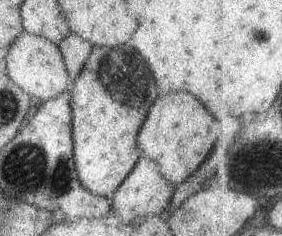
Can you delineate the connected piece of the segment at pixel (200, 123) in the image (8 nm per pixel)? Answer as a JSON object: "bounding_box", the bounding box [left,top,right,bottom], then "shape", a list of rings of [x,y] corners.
{"bounding_box":[137,92,216,186],"shape":[[[188,92],[158,96],[138,131],[137,147],[141,156],[153,160],[158,165],[163,178],[172,186],[176,186],[191,175],[210,152],[216,152],[212,148],[214,140],[210,132],[212,120],[214,120],[212,114],[206,112],[200,100],[190,96]]]}

